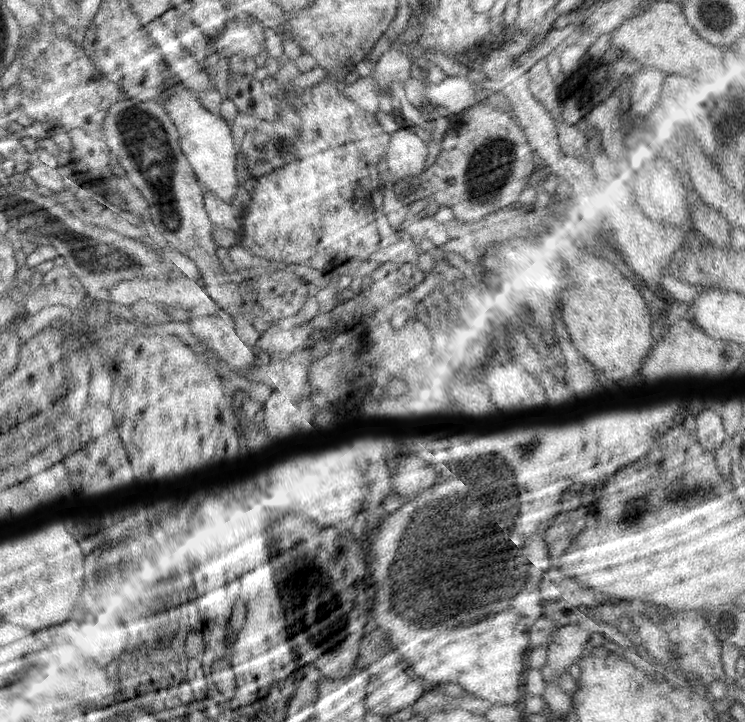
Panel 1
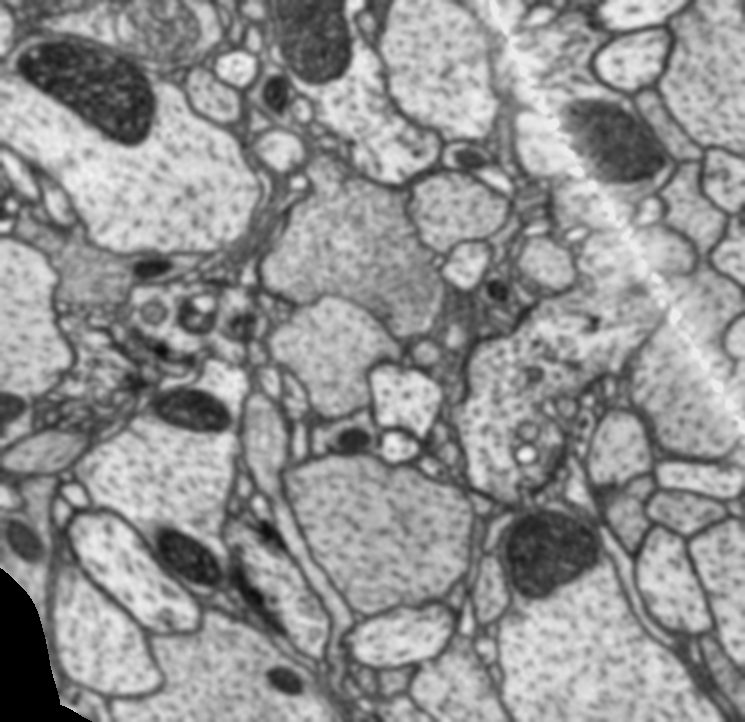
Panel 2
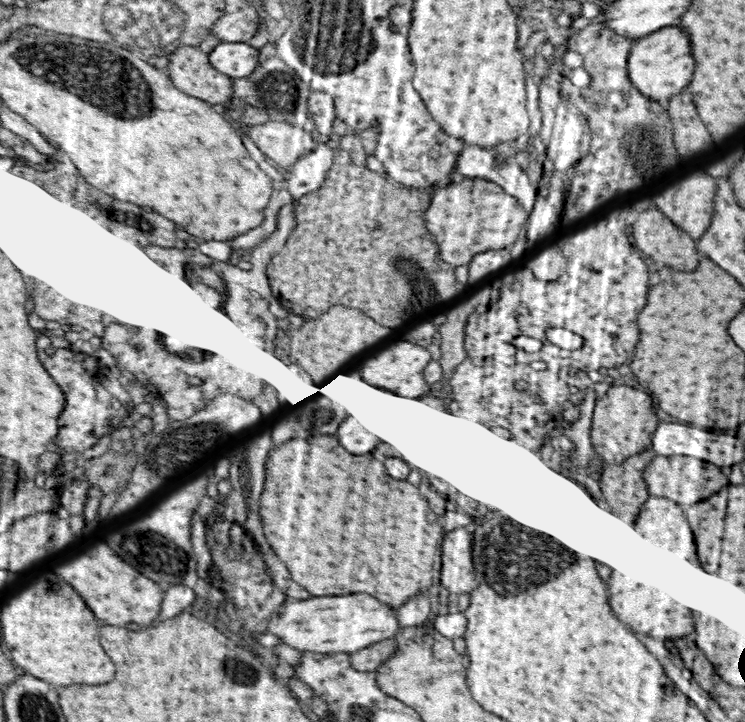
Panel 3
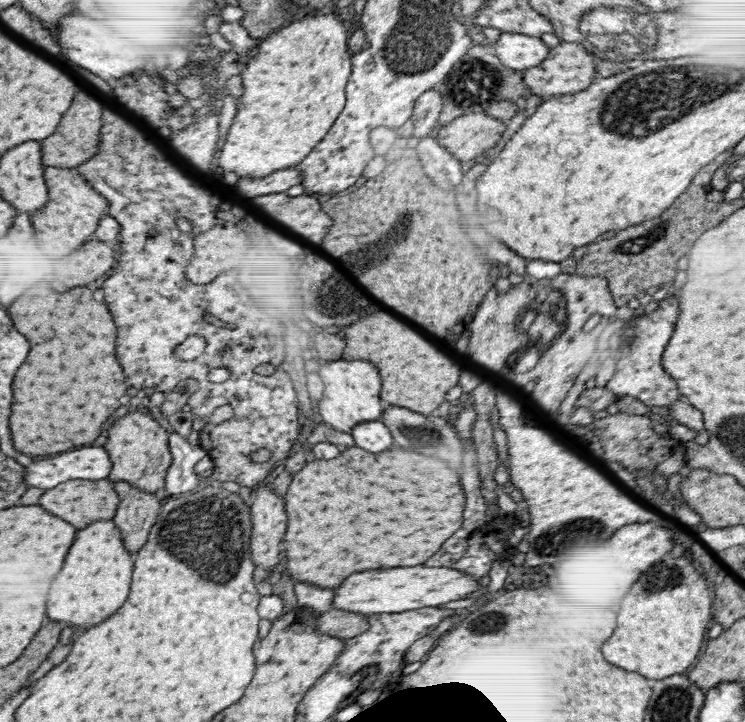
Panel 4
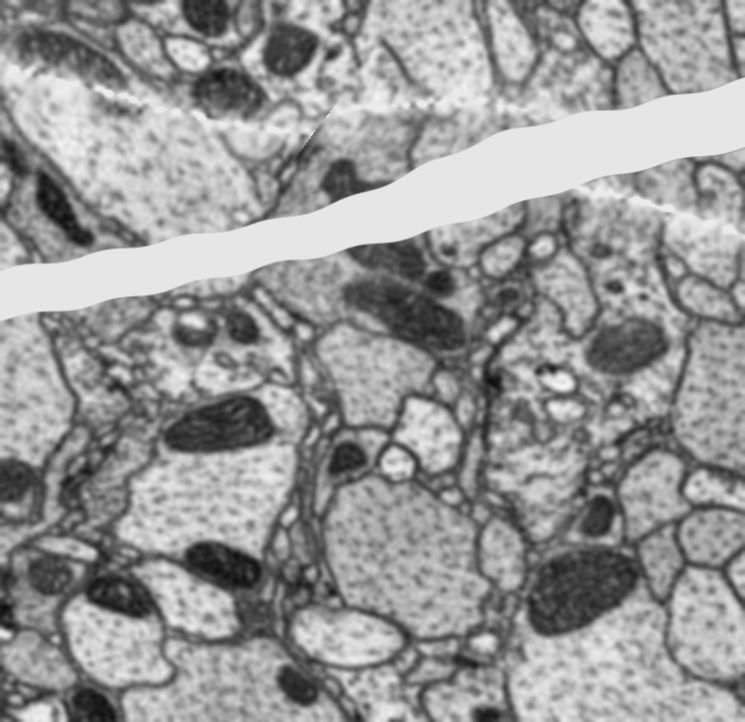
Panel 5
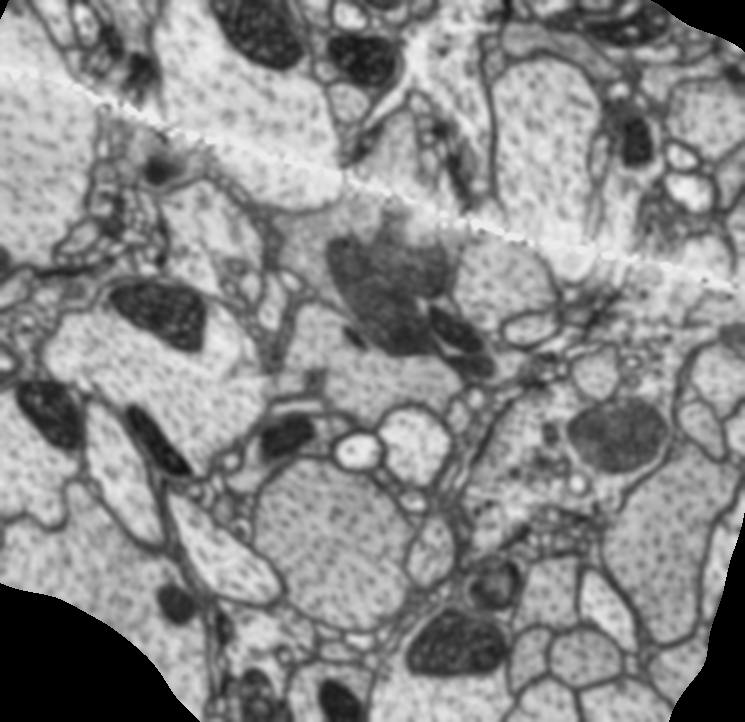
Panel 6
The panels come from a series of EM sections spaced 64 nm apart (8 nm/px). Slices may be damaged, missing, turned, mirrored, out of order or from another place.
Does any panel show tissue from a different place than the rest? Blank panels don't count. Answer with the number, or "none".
1

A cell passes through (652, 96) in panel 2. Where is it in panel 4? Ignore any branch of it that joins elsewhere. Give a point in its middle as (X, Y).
(76, 141)

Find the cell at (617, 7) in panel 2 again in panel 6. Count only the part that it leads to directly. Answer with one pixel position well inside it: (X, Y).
(691, 192)

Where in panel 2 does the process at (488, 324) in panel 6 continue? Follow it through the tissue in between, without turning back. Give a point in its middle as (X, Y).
(449, 209)

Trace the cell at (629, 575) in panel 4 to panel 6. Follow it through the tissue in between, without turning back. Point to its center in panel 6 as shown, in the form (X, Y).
(115, 463)

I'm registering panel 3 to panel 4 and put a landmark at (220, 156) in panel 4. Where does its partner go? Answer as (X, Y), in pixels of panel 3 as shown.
(531, 124)

